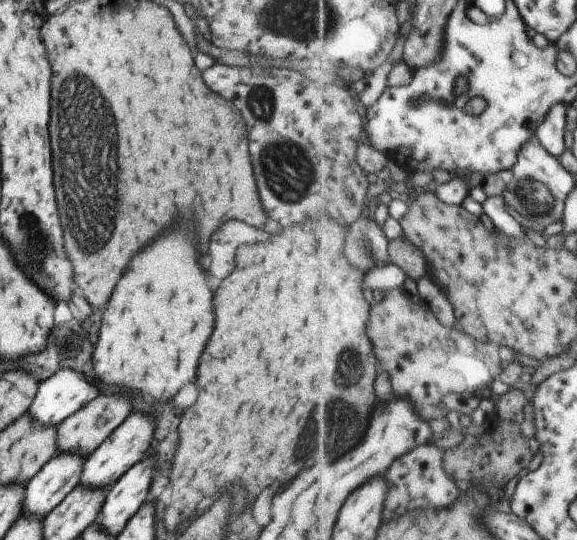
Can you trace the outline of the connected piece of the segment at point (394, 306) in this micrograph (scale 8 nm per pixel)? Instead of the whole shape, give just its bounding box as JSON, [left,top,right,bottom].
[368,287,506,421]

